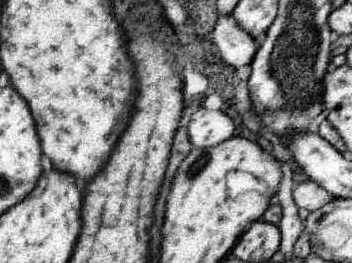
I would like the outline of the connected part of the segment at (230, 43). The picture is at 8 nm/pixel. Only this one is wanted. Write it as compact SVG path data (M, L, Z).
M233 16L219 20L213 26L211 40L217 46L217 50L223 58L223 64L233 66L235 70L239 66L251 64L253 56L259 50L259 42L255 42L255 38L251 34L247 34L245 30L239 28L239 24L235 22Z

